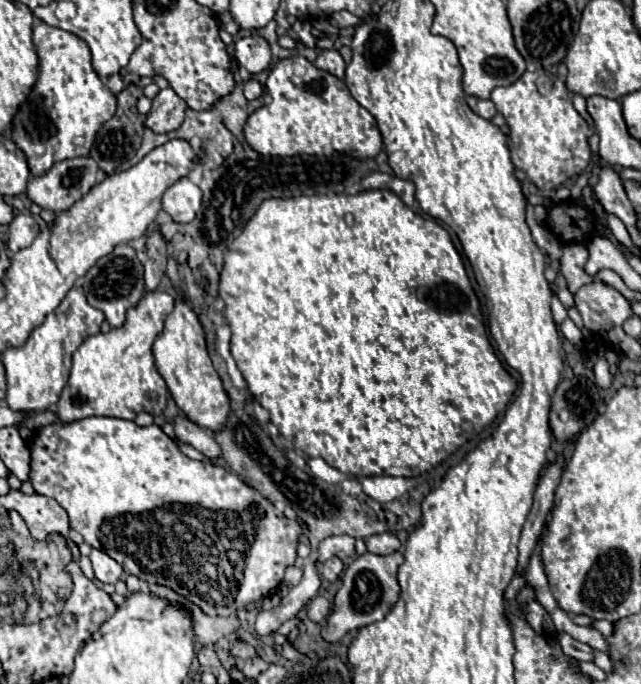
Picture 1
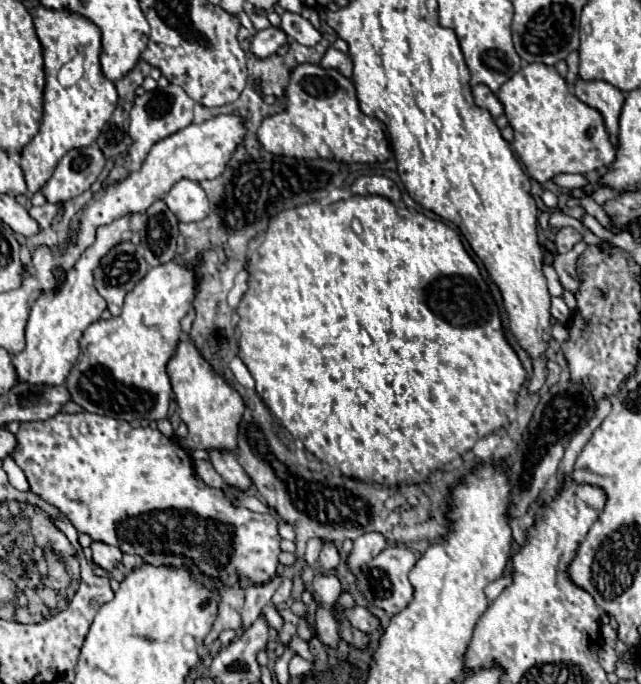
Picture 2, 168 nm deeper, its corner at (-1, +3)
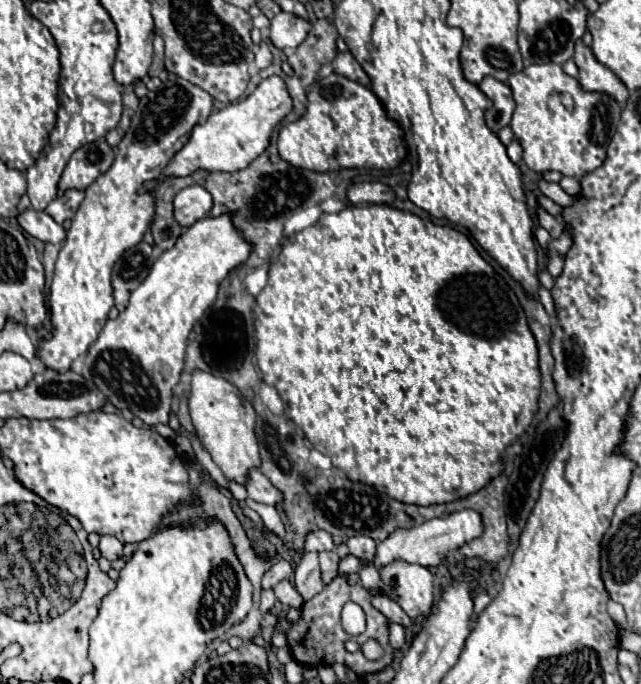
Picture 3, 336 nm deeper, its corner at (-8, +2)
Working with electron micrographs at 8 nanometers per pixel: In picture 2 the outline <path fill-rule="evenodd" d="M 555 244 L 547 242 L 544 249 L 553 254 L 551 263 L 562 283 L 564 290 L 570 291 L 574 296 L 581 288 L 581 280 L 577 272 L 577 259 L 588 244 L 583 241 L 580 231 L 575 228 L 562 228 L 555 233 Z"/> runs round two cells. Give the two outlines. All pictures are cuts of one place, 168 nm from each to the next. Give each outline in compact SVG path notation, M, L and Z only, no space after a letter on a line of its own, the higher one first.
M571 227L560 229L555 233L555 237L554 248L559 255L569 253L579 241L583 241L582 233Z
M579 241L569 253L563 253L559 255L555 252L554 244L547 242L544 245L544 249L553 254L553 262L551 263L556 270L556 273L562 283L564 290L570 291L574 296L578 293L579 288L581 288L581 280L577 272L577 259L579 254L583 252L588 244L584 241Z

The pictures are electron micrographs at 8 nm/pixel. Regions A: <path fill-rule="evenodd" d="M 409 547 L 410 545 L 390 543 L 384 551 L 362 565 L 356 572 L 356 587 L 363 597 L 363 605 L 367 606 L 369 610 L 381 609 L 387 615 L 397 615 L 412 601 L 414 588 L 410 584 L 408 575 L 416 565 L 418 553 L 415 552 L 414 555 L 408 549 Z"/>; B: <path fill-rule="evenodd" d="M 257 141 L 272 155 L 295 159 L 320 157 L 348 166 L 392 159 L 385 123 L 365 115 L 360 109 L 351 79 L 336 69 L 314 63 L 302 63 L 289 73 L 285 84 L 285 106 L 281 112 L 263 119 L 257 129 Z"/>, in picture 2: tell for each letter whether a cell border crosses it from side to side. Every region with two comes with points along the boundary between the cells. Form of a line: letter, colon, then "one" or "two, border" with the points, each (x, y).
A: one
B: one

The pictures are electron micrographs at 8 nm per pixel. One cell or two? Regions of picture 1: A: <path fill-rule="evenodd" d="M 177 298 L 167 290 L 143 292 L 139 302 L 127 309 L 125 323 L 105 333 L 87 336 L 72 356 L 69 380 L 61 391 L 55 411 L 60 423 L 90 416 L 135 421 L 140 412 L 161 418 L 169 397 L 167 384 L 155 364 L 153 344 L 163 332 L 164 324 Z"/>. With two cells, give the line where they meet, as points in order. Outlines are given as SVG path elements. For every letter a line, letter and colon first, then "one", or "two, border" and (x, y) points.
A: one

